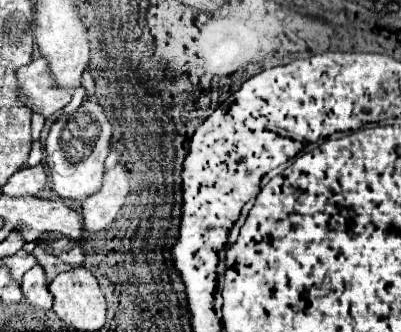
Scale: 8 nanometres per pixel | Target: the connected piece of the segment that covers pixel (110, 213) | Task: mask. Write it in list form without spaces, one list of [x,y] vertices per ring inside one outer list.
[[[116,165],[114,169],[106,171],[102,187],[82,201],[84,229],[88,229],[90,233],[108,229],[126,203],[128,193],[130,183],[126,177],[126,169],[122,165]]]

